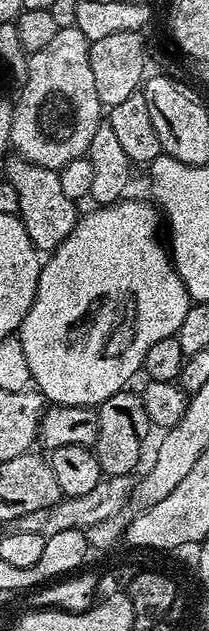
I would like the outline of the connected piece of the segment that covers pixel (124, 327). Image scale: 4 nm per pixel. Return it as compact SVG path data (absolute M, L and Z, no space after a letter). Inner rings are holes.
M125 198L117 200L114 204L93 207L93 212L88 212L85 216L83 213L77 219L72 233L56 247L55 252L43 261L38 278L38 290L34 294L34 302L30 306L26 318L20 324L18 339L22 342L22 350L26 354L26 366L30 366L31 383L37 392L44 395L44 399L49 405L61 404L62 406L90 408L106 402L106 398L110 398L114 394L125 391L131 385L128 383L131 382L132 375L143 369L146 350L150 350L150 346L154 346L154 342L162 342L162 338L175 336L176 331L182 326L182 318L186 318L190 297L182 278L176 273L169 249L162 239L161 213L147 199L145 200Z

